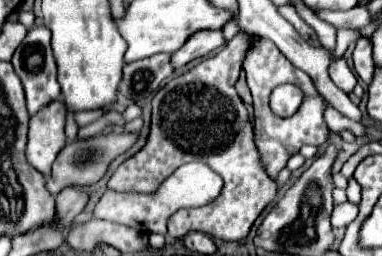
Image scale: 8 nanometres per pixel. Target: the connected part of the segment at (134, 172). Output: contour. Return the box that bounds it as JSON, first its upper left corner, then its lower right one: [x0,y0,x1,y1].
[108,36,276,240]

